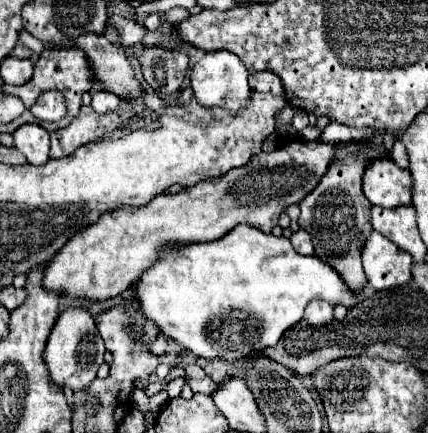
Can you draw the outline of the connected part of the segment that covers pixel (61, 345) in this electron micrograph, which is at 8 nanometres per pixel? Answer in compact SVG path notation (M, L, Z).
M81 306L67 308L57 318L51 330L51 336L47 340L47 348L45 348L45 360L51 372L51 380L59 386L69 386L71 390L85 388L95 378L95 372L99 364L103 362L103 352L105 352L103 338L95 328L91 312Z

